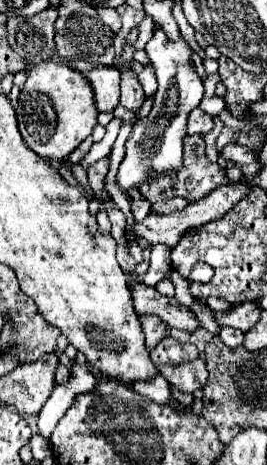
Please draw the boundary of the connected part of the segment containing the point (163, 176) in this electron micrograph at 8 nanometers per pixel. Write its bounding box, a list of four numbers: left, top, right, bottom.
[139,135,229,203]

